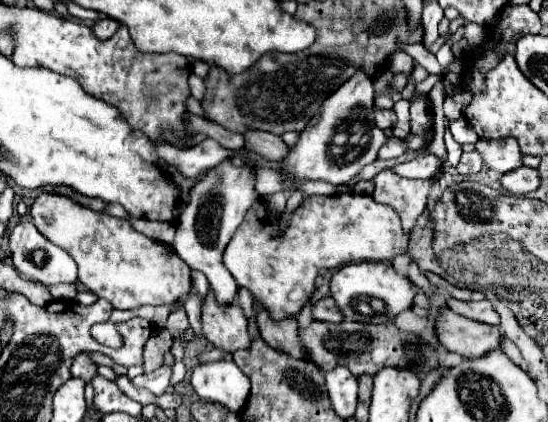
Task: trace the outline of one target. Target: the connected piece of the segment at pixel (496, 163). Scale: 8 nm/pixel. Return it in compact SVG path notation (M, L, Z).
M498 139L498 141L478 141L476 151L482 155L486 167L498 173L510 173L522 165L522 153L516 139Z

